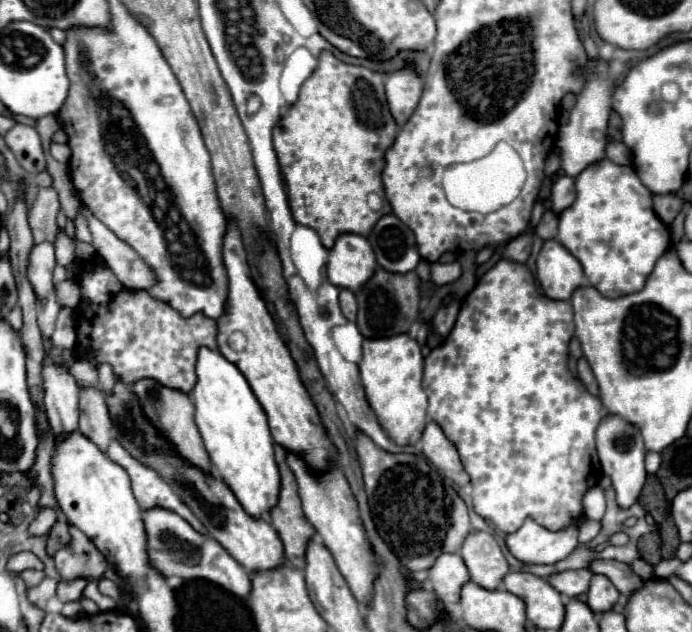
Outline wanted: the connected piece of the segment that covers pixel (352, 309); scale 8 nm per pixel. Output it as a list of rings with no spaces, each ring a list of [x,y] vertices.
[[[341,289],[341,293],[339,293],[339,305],[341,305],[343,315],[349,321],[357,319],[357,299],[355,299],[355,293],[351,293],[347,289]]]

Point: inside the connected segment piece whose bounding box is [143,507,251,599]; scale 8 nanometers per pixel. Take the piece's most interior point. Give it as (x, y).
(172, 540)

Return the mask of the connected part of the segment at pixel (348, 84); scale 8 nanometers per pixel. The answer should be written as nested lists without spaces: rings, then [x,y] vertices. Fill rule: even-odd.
[[[323,51],[319,67],[301,85],[299,99],[273,129],[273,143],[287,183],[293,219],[315,229],[327,249],[343,233],[369,235],[377,219],[391,213],[389,203],[383,203],[379,213],[371,211],[367,195],[385,195],[381,171],[385,167],[385,151],[395,137],[397,123],[389,113],[381,75],[365,67],[347,65]]]

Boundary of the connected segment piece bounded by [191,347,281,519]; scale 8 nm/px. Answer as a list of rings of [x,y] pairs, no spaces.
[[[201,347],[197,359],[197,385],[191,393],[195,403],[195,423],[205,449],[221,481],[235,493],[241,507],[255,519],[269,513],[279,499],[281,475],[275,463],[273,439],[267,415],[241,371],[219,351]]]

